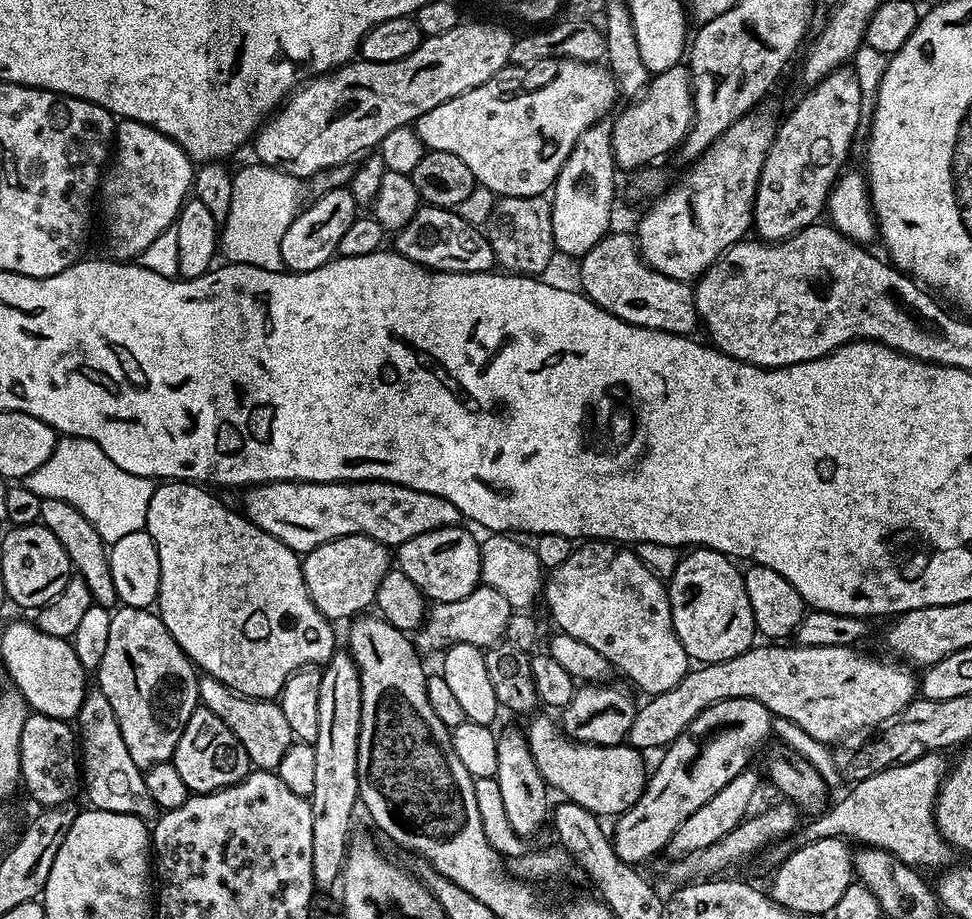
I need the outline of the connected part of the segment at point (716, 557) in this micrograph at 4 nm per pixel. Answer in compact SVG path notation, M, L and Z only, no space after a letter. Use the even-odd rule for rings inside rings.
M696 546L685 552L688 553L677 559L676 569L666 584L674 630L693 661L717 664L738 658L738 654L753 647L758 636L743 571L713 548Z

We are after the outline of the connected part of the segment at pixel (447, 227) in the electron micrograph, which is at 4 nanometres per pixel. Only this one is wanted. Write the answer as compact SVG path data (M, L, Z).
M421 206L414 218L410 218L410 222L406 222L406 226L395 233L395 251L410 258L410 262L432 268L435 272L493 271L492 243L483 231L480 233L470 221L463 220L460 214L450 208Z

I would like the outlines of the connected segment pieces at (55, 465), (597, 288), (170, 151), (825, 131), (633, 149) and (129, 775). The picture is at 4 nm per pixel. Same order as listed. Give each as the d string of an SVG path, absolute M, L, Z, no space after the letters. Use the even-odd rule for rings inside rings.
M65 435L57 439L55 450L50 458L38 466L38 469L25 476L22 483L43 500L57 498L59 501L69 502L79 513L84 514L86 520L94 526L106 544L114 543L127 534L145 529L146 510L149 509L156 485L149 476L130 474L129 471L115 465L92 439Z
M609 231L586 255L579 257L580 284L585 296L602 310L622 318L636 328L673 332L675 336L695 333L700 324L696 313L696 294L691 283L675 280L654 270L640 256L635 235Z
M121 119L116 125L114 133L114 151L110 156L110 167L103 173L102 176L102 200L108 203L108 244L112 247L111 255L117 260L125 262L131 261L139 252L144 252L164 231L171 229L175 225L176 217L180 215L180 207L184 205L185 200L189 199L192 192L192 178L194 175L194 162L182 150L182 146L178 146L166 134L162 134L157 128L146 126L137 120Z
M852 66L835 68L807 91L792 113L779 121L762 166L752 223L755 235L764 242L779 242L796 236L825 215L828 195L842 175L852 139L860 128L864 88Z
M687 63L670 66L670 70L655 73L647 88L631 101L629 108L619 109L620 117L611 121L612 153L617 169L640 170L651 160L664 156L683 145L692 128L692 76Z
M89 689L76 717L80 751L82 786L92 808L108 813L130 813L143 820L153 819L158 812L146 789L143 769L139 768L126 748L118 720L110 702L100 689ZM151 817L151 818L150 818Z

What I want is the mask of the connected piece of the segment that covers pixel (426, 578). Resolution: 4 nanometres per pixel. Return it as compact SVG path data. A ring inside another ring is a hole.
M463 525L439 528L400 544L396 550L396 564L429 601L454 602L472 593L481 583L480 545L479 539Z

